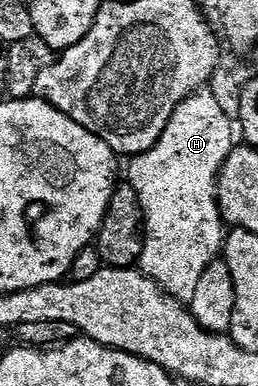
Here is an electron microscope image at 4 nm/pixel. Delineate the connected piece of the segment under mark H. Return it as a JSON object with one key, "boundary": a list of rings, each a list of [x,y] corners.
{"boundary":[[[200,89],[177,105],[161,137],[145,153],[130,160],[131,168],[126,175],[143,206],[143,252],[137,264],[138,270],[178,301],[189,301],[193,297],[197,281],[201,281],[201,273],[216,262],[225,242],[225,224],[219,218],[215,184],[219,182],[219,170],[233,146],[233,119],[223,112],[218,97],[209,92]]]}

